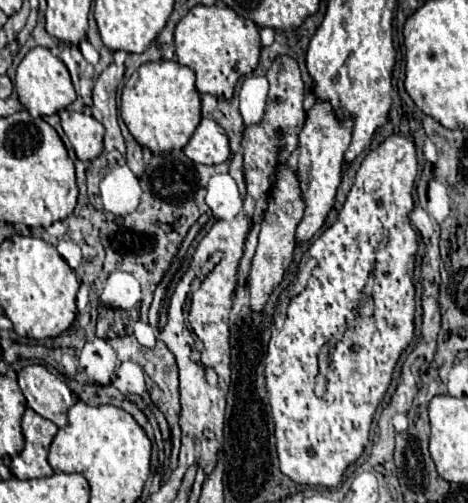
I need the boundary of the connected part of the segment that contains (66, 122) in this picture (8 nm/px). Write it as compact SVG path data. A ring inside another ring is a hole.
M61 110L61 126L75 154L83 162L95 160L103 152L103 126L93 116L73 110Z

